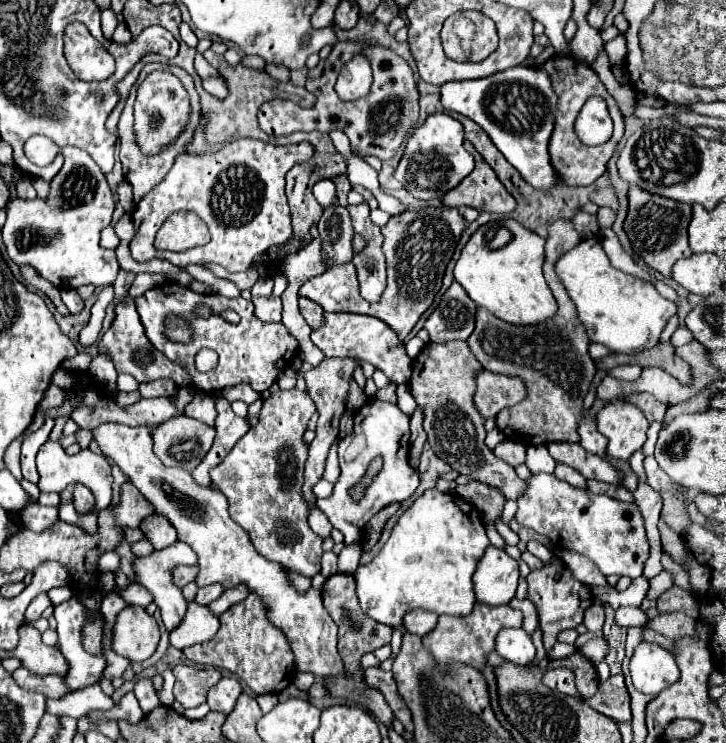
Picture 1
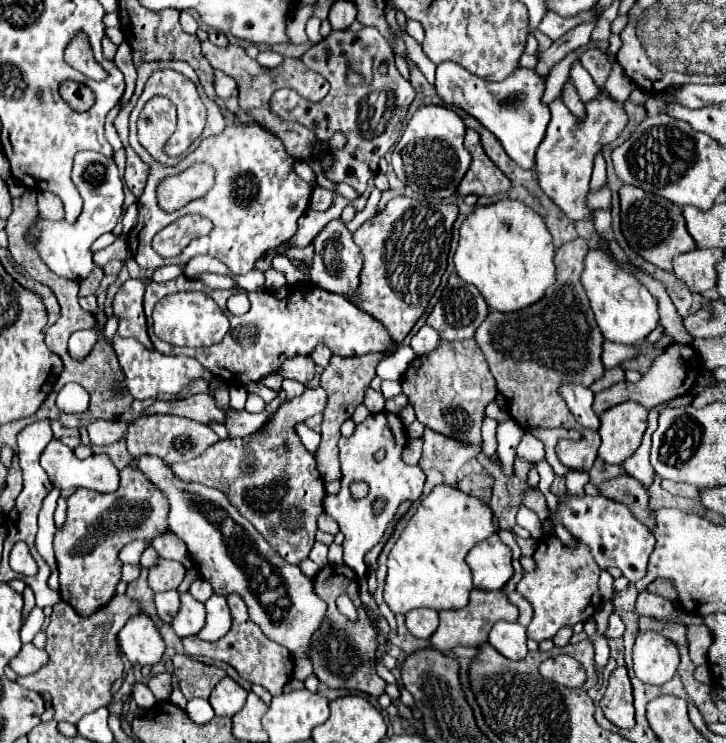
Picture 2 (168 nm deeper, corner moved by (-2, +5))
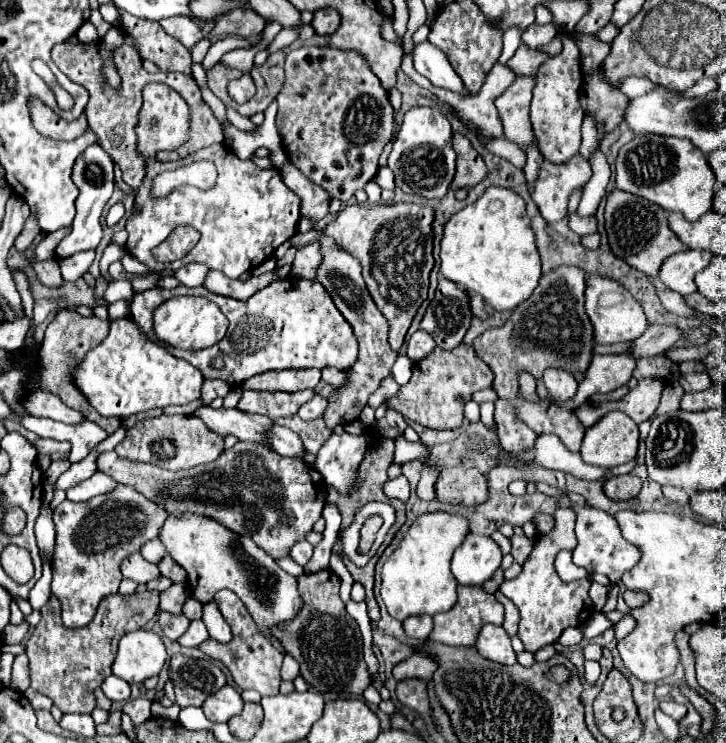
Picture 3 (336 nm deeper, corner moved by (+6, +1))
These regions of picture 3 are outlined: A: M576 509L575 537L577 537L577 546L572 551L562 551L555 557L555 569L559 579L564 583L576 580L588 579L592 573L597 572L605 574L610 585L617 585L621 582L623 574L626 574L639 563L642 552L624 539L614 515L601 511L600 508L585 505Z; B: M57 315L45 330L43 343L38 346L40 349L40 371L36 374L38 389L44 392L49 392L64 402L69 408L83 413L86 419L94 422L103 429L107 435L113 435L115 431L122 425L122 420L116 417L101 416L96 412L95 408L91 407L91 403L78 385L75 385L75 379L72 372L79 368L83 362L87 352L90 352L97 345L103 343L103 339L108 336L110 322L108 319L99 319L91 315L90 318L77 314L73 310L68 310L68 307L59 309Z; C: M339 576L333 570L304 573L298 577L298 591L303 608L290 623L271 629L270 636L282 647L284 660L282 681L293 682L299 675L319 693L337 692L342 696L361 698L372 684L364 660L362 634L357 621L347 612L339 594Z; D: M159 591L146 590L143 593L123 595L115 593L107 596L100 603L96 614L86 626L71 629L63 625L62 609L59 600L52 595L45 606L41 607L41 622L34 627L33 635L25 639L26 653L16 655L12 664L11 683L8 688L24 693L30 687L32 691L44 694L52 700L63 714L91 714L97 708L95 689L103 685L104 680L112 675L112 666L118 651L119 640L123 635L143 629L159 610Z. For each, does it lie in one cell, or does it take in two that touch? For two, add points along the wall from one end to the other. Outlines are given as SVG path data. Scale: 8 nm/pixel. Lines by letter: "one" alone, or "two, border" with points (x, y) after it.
A: two, border (572, 551), (572, 561), (577, 565), (585, 567), (591, 573)
B: one
C: two, border (284, 653), (288, 653), (298, 663), (300, 674)
D: two, border (26, 653), (29, 670), (30, 686)

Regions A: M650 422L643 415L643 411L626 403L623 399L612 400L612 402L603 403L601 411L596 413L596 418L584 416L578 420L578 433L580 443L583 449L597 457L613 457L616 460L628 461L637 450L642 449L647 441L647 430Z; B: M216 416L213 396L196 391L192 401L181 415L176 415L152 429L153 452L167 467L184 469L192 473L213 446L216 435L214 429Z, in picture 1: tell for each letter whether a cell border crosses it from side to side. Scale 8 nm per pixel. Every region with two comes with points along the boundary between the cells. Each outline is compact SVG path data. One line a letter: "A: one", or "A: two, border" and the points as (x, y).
A: two, border (596, 418), (595, 426), (607, 440), (605, 451), (608, 456)
B: two, border (183, 414), (197, 418), (213, 427)

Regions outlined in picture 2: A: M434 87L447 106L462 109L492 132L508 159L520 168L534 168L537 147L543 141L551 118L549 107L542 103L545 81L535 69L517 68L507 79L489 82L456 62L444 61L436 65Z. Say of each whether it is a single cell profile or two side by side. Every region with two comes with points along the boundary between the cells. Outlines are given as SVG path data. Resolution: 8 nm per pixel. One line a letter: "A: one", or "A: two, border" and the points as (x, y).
A: one

